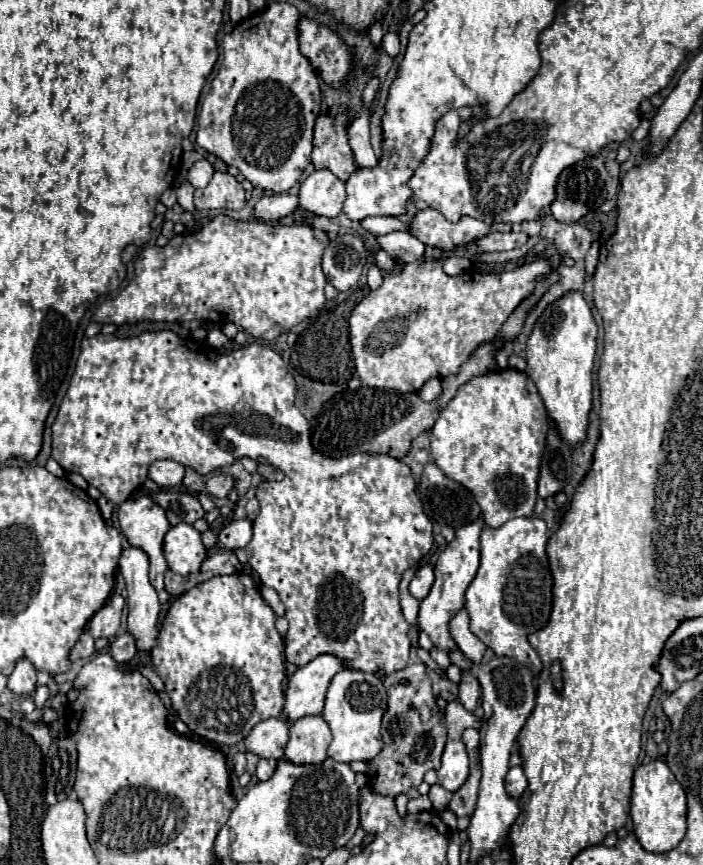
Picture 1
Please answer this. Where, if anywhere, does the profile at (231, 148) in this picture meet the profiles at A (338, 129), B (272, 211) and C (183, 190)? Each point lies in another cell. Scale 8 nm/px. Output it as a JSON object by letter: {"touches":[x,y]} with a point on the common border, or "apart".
{"A":{"touches":[312,138]},"B":{"touches":[275,193]},"C":"apart"}

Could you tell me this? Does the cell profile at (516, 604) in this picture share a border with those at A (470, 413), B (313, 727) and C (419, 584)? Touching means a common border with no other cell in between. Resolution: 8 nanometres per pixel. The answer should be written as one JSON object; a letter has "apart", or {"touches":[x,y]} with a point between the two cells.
{"A":{"touches":[506,521]},"B":"apart","C":"apart"}

